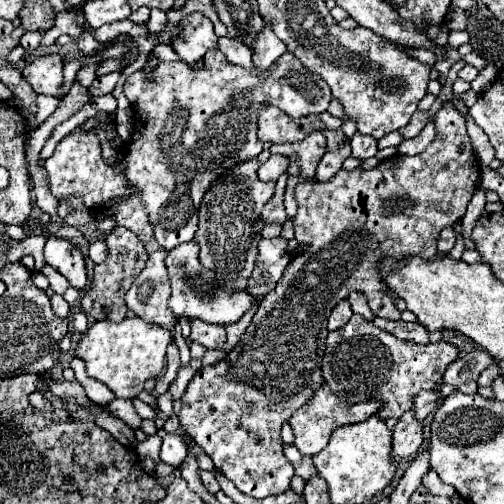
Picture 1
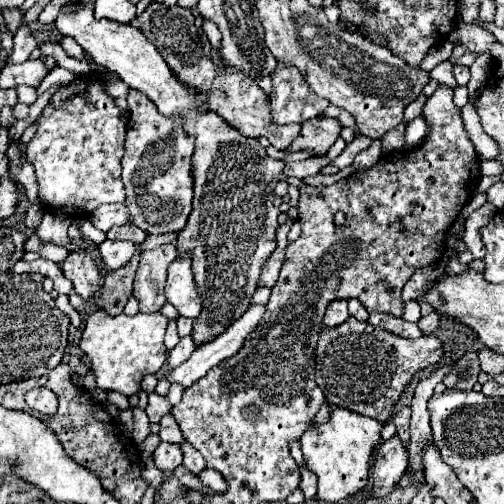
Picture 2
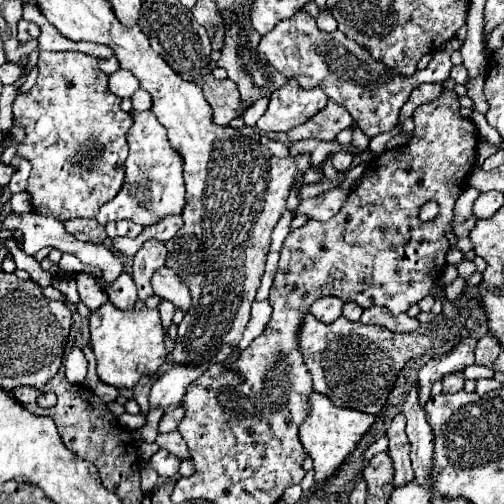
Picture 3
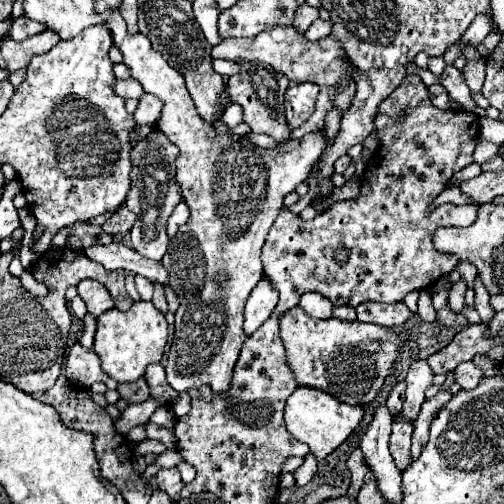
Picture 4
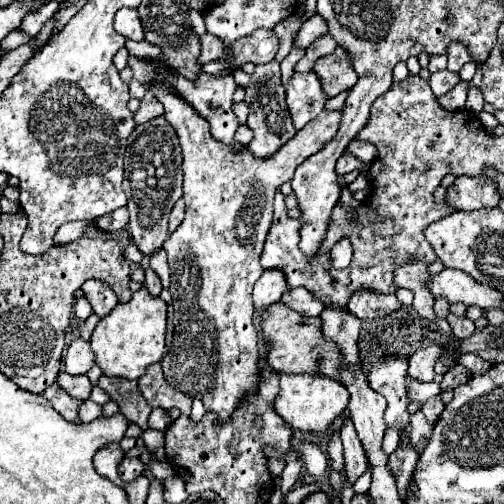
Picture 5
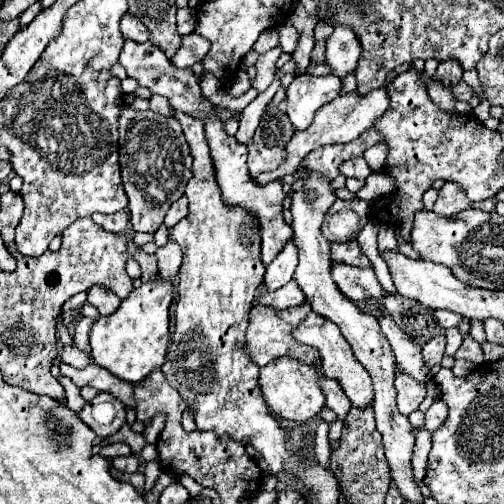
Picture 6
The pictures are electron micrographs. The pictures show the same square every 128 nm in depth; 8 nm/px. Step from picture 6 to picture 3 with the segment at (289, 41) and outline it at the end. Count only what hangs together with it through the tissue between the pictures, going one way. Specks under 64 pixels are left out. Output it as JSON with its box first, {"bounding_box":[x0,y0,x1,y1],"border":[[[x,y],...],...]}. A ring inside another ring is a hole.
{"bounding_box":[316,8,336,32],"border":[[[328,8],[320,10],[320,14],[316,16],[316,22],[318,22],[318,28],[324,30],[324,32],[336,30],[336,20],[334,20],[334,16],[332,16],[332,12]]]}

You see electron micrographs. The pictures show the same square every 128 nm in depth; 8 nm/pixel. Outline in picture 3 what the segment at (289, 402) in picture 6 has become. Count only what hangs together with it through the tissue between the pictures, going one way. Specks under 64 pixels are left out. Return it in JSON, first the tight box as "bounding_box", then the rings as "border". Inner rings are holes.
{"bounding_box":[300,392,374,484],"border":[[[318,392],[310,396],[310,406],[312,406],[312,410],[310,410],[308,418],[304,420],[304,424],[300,426],[300,442],[302,442],[304,450],[310,454],[310,458],[314,460],[316,484],[324,484],[328,478],[338,474],[338,470],[342,468],[346,458],[356,450],[360,438],[374,424],[374,416],[366,414],[366,412],[358,412],[358,410],[336,408],[326,396],[322,396]]]}

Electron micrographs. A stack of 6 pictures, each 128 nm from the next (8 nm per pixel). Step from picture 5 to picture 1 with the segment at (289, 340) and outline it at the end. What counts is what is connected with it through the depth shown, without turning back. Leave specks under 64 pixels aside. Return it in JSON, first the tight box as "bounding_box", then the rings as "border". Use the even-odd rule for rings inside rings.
{"bounding_box":[322,314,458,420],"border":[[[354,314],[344,328],[328,334],[322,376],[330,390],[346,402],[364,402],[368,398],[382,400],[384,406],[376,416],[386,420],[400,418],[406,410],[410,410],[420,390],[440,390],[442,374],[456,358],[458,348],[454,344],[436,342],[420,346],[406,342]]]}

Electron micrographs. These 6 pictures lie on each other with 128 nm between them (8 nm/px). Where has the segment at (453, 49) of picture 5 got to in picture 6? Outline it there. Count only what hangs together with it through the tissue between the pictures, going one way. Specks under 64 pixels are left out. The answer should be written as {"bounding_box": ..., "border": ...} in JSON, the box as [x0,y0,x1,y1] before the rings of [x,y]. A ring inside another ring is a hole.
{"bounding_box":[436,60,462,86],"border":[[[456,60],[440,62],[438,72],[436,72],[436,78],[438,80],[444,80],[444,84],[448,84],[448,86],[454,86],[454,84],[458,84],[462,80],[462,68],[460,68],[460,64],[456,64]],[[452,72],[454,72],[454,82],[450,80]]]}

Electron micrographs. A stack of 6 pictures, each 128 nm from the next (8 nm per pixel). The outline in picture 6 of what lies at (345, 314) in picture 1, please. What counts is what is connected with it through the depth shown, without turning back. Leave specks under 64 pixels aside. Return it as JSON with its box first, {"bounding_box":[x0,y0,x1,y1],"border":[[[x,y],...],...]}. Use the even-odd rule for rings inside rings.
{"bounding_box":[260,280,306,310],"border":[[[290,280],[286,286],[278,288],[276,292],[264,292],[260,298],[260,304],[268,304],[278,310],[300,306],[304,302],[306,302],[306,296],[304,292],[300,292],[300,286],[296,284],[296,280]]]}

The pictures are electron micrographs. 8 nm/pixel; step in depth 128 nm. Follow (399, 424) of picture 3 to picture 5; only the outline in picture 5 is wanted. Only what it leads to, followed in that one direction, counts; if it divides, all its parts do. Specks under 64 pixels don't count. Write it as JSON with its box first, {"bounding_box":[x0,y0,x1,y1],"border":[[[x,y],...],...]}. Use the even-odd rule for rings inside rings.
{"bounding_box":[408,412,432,448],"border":[[[418,412],[414,416],[410,416],[410,426],[408,426],[408,438],[414,446],[422,448],[426,446],[426,440],[430,440],[432,436],[432,426],[426,422],[424,414]]]}

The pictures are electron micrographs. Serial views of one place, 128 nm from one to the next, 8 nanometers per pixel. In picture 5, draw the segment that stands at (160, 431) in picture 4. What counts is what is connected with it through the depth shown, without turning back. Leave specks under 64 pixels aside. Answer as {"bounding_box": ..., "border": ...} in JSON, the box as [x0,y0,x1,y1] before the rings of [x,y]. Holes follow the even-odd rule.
{"bounding_box":[98,376,152,430],"border":[[[102,376],[98,386],[110,394],[110,398],[120,406],[120,412],[130,422],[138,424],[142,430],[148,430],[148,416],[150,416],[152,408],[146,402],[146,398],[142,396],[142,392],[138,388],[138,380]]]}

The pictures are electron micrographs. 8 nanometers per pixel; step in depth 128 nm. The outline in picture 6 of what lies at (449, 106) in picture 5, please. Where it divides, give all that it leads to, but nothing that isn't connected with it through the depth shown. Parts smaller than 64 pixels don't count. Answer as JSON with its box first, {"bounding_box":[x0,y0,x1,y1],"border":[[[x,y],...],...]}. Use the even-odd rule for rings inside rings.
{"bounding_box":[452,82,474,102],"border":[[[458,82],[454,88],[452,88],[452,94],[456,96],[456,100],[460,100],[460,102],[468,102],[472,96],[474,96],[474,90],[466,84],[466,82]]]}

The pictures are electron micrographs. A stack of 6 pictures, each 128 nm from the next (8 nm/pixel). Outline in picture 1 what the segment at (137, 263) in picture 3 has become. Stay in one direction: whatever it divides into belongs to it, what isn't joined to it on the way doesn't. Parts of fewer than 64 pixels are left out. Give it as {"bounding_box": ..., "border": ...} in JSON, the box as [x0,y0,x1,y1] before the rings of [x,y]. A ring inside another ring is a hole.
{"bounding_box":[126,250,178,336],"border":[[[166,250],[150,254],[146,268],[126,292],[126,306],[144,322],[168,328],[174,336],[174,324],[178,316],[168,306],[170,280],[164,266],[164,256]]]}

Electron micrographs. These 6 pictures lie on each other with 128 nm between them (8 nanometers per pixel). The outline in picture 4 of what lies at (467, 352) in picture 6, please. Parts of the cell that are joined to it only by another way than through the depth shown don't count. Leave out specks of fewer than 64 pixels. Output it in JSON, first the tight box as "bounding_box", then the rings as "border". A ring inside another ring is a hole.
{"bounding_box":[437,304,468,327],"border":[[[448,304],[437,312],[437,321],[446,327],[465,326],[468,324],[466,318],[452,312]]]}

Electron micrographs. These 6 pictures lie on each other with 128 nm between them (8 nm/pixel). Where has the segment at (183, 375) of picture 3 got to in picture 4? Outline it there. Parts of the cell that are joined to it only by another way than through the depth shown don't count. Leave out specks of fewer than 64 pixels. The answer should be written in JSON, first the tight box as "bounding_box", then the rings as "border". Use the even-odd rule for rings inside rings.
{"bounding_box":[114,396,162,434],"border":[[[152,396],[146,402],[142,402],[142,404],[130,404],[122,412],[122,418],[114,426],[116,426],[116,430],[120,434],[126,434],[130,428],[140,426],[140,424],[146,424],[150,420],[150,416],[154,414],[154,410],[160,408],[160,406],[162,406],[162,402],[156,400],[156,398],[152,398]]]}

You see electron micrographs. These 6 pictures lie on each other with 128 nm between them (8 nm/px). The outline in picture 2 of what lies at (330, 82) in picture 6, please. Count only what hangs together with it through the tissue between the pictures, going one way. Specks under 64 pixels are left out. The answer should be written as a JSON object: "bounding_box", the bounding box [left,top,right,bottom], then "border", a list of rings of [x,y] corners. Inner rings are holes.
{"bounding_box":[270,62,330,124],"border":[[[278,62],[272,72],[270,100],[274,120],[282,120],[282,124],[302,124],[320,116],[330,104],[308,88],[308,82],[300,76],[300,70],[284,62]]]}

